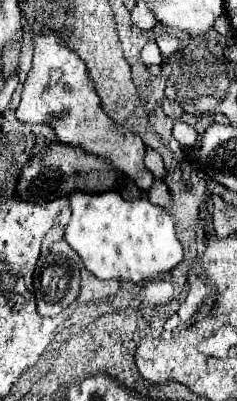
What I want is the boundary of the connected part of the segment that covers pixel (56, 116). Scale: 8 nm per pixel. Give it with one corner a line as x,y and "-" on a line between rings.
48,31
46,35
34,37
34,57
32,69
24,81
22,101
16,109
16,117
26,123
48,123
54,127
58,141
82,147
88,153
96,153
106,161
114,163
118,171
130,175
134,183
148,191
154,183
154,175
144,165
146,145
130,129
114,123
102,109
96,87
88,75
86,63
62,41
58,31

